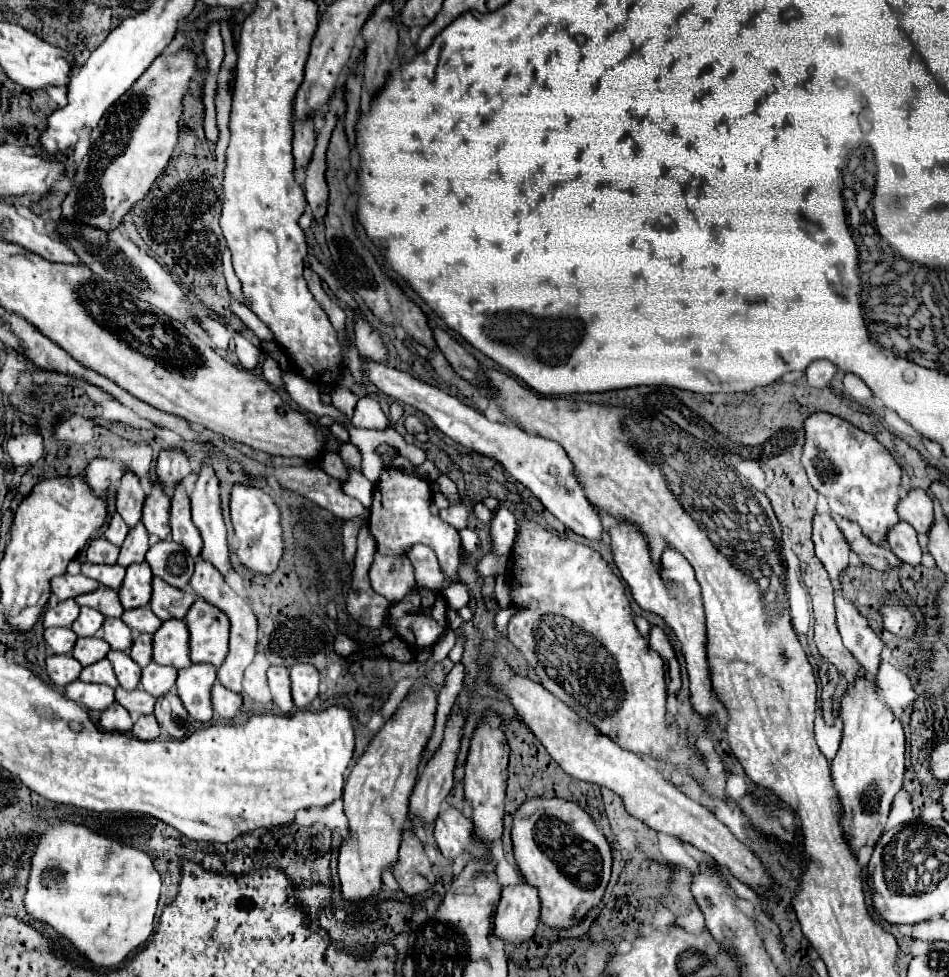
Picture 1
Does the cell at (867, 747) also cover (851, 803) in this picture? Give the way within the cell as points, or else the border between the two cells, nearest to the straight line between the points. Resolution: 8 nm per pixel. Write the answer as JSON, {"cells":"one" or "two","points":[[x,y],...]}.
{"cells":"one","points":[[853,794]]}

